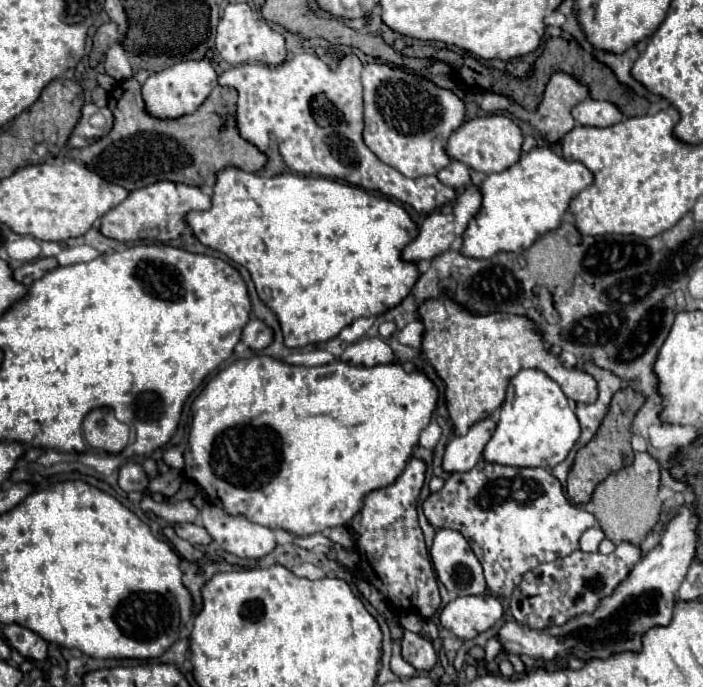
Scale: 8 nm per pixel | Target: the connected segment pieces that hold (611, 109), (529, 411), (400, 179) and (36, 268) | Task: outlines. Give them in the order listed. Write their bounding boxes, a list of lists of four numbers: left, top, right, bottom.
[[572,98,624,126],[484,370,580,468],[218,54,456,214],[14,256,58,286]]

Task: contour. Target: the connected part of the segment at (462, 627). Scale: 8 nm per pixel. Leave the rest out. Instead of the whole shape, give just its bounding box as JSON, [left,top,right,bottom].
[440,594,502,640]

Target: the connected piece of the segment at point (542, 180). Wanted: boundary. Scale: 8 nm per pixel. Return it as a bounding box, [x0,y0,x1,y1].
[462,148,594,258]

